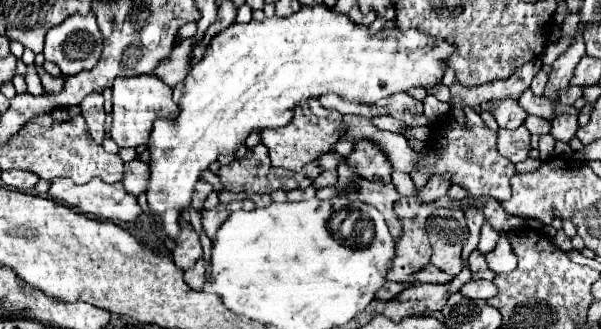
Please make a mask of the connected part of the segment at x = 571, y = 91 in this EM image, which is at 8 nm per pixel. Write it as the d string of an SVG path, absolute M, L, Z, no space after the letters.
M568 86L566 90L560 90L560 92L558 92L558 100L560 100L562 104L572 106L578 98L582 98L582 94L584 94L584 86Z

